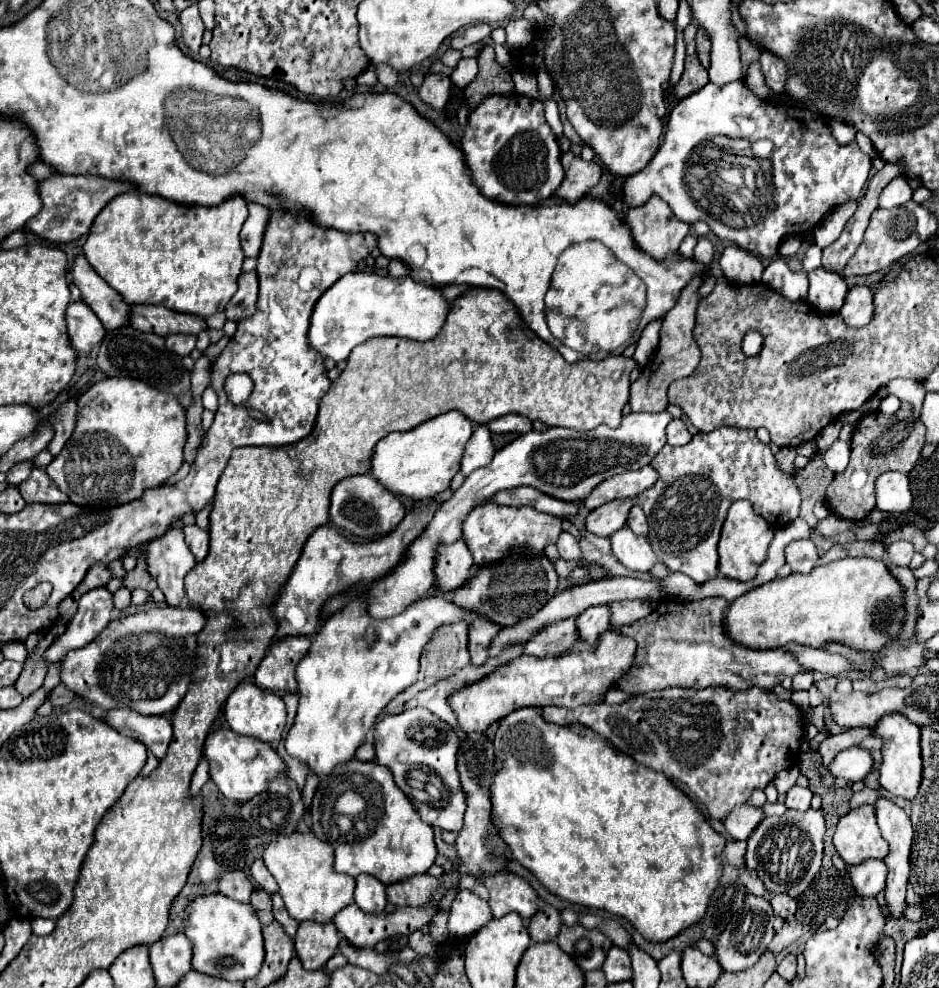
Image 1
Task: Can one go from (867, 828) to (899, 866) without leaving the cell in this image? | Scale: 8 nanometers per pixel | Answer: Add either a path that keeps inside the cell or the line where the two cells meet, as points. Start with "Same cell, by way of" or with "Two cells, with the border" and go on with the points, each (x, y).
Two cells, with the border (874, 805), (880, 832), (889, 844), (889, 852), (883, 860)

